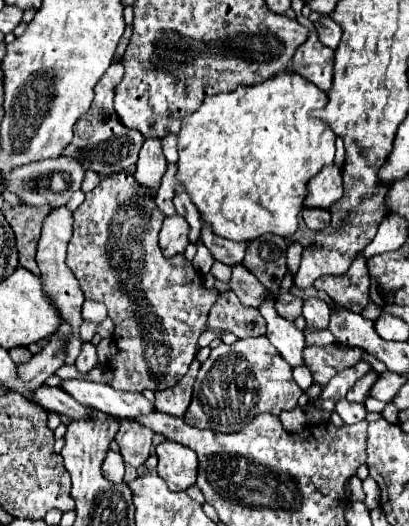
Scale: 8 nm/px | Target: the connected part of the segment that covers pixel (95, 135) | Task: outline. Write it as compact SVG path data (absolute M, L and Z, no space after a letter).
M119 59L119 61L111 63L109 71L105 71L101 81L95 85L95 99L93 99L89 111L85 115L81 115L73 127L73 133L75 133L73 141L69 145L65 145L63 153L61 153L61 155L75 157L85 169L91 169L99 175L113 175L113 173L119 173L119 171L133 167L137 153L145 141L141 131L125 127L113 109L115 83L119 83L123 79L123 75L125 75L123 61Z

